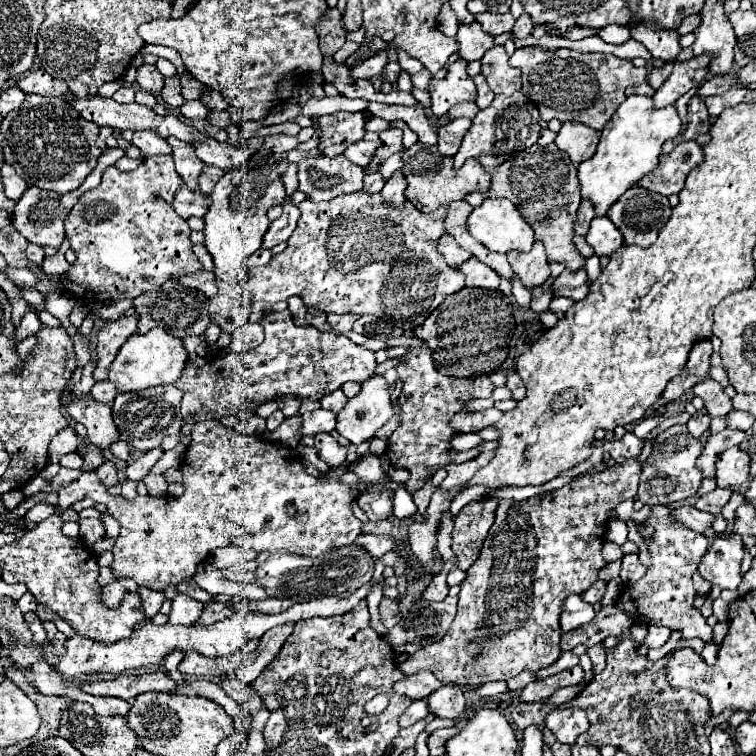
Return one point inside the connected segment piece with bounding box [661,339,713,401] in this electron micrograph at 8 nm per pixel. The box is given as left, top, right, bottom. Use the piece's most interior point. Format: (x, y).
(697, 369)

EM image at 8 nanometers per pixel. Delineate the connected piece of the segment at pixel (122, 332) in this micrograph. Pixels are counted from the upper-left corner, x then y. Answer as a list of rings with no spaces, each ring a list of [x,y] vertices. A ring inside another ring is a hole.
[[[139,315],[123,317],[113,323],[105,323],[105,327],[97,333],[97,367],[95,367],[95,381],[107,379],[107,367],[115,359],[121,345],[127,341],[129,335],[137,331],[137,319]]]

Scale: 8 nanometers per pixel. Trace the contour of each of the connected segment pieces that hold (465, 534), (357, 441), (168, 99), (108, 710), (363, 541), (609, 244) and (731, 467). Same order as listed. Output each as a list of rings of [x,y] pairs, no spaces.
[[[497,499],[485,503],[469,503],[455,517],[455,527],[461,527],[461,539],[453,537],[453,553],[457,557],[457,567],[467,571],[479,557],[481,545],[495,517]]]
[[[375,375],[361,385],[361,393],[349,399],[349,403],[337,415],[337,431],[353,445],[361,445],[375,437],[393,415],[391,397],[383,377]]]
[[[165,77],[165,89],[161,91],[161,99],[167,103],[167,105],[173,105],[173,107],[181,107],[185,103],[183,95],[181,95],[181,85],[179,85],[179,77]]]
[[[89,695],[87,701],[93,705],[95,713],[99,713],[99,715],[123,715],[125,717],[129,713],[129,709],[131,709],[131,705],[125,699],[119,699],[119,697]]]
[[[361,533],[361,537],[357,537],[355,545],[367,549],[375,559],[379,559],[383,553],[387,553],[387,551],[393,549],[393,541],[389,537],[383,537],[383,535],[367,535],[367,533]]]
[[[595,217],[591,221],[591,229],[587,233],[587,243],[593,247],[595,255],[613,255],[619,247],[623,247],[623,235],[621,231],[607,219],[607,217]]]
[[[729,447],[717,459],[717,485],[739,489],[749,481],[749,461],[751,457],[739,447]]]

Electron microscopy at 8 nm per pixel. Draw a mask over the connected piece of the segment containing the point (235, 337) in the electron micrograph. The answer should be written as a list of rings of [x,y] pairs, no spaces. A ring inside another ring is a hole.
[[[247,321],[243,327],[239,327],[237,331],[231,333],[229,349],[237,351],[237,353],[245,353],[245,351],[251,351],[257,345],[261,345],[261,341],[263,341],[263,327],[259,323]]]

